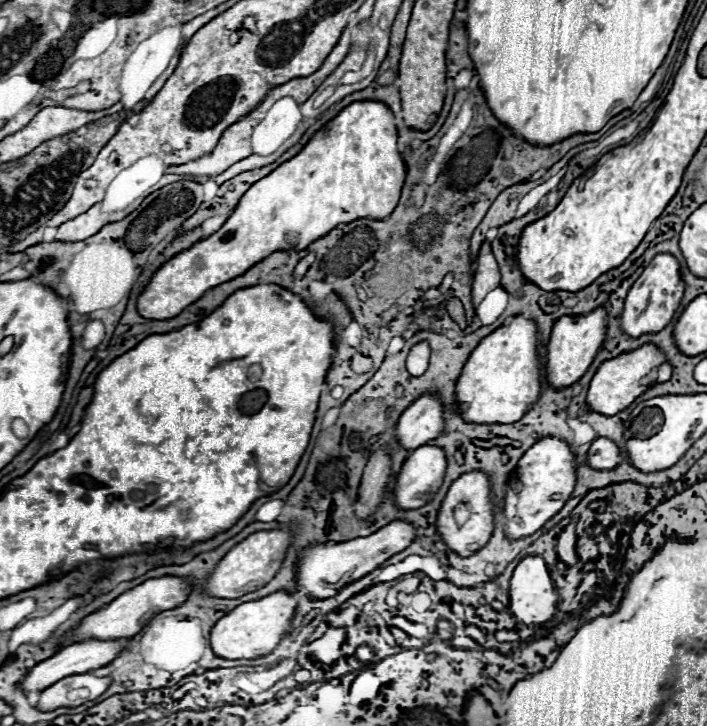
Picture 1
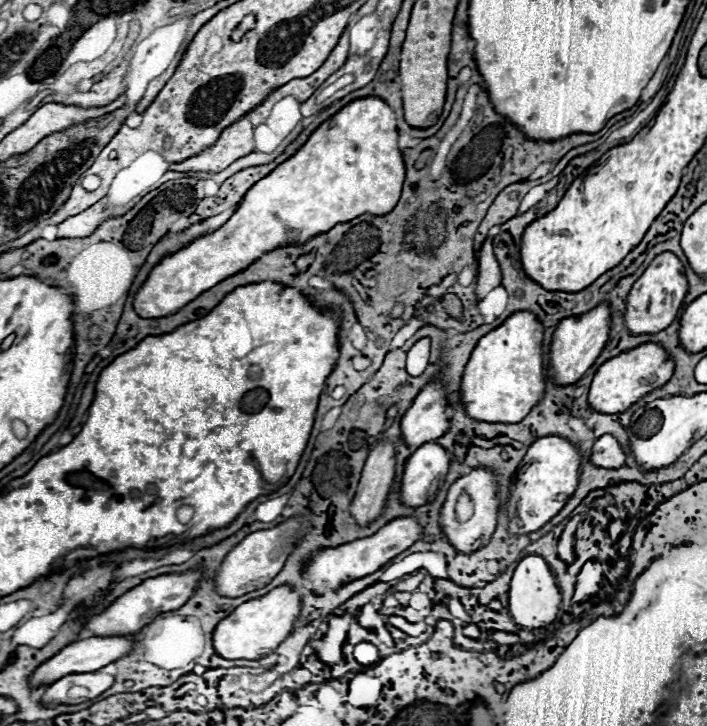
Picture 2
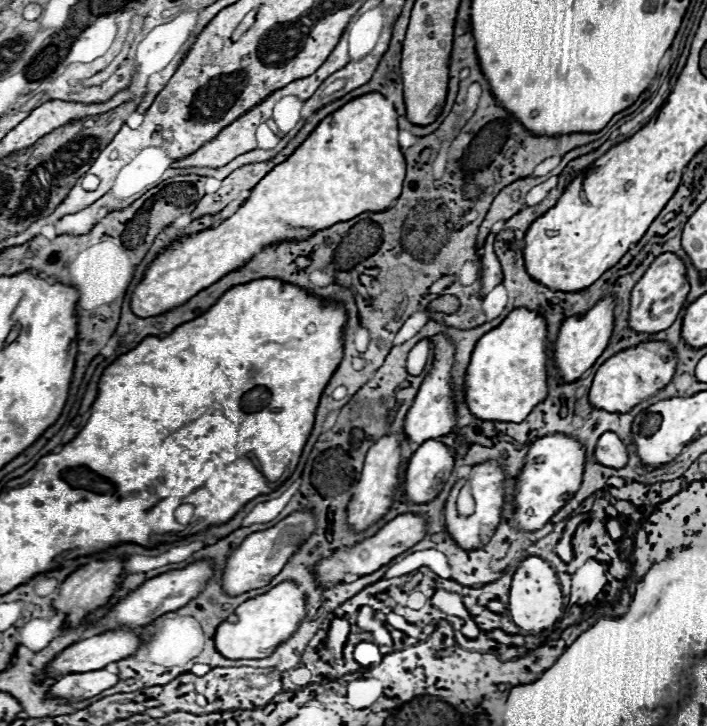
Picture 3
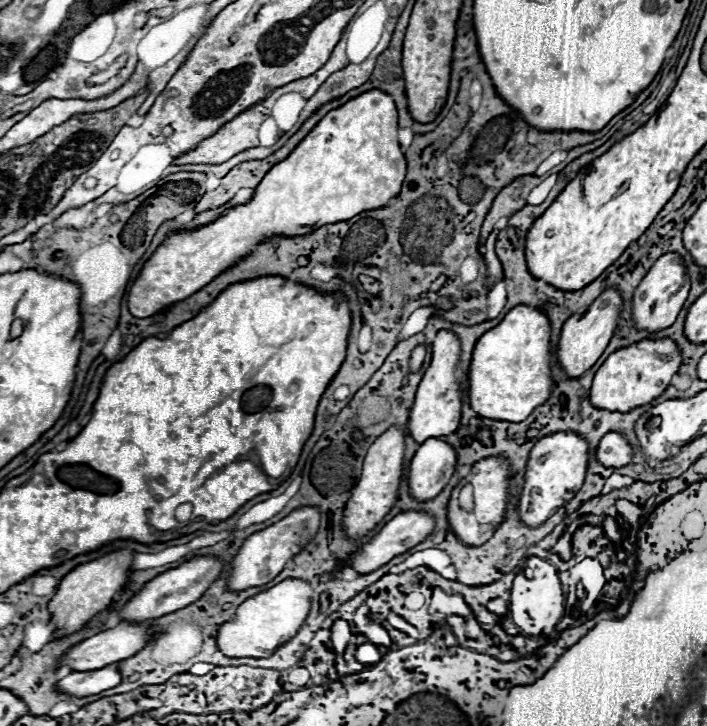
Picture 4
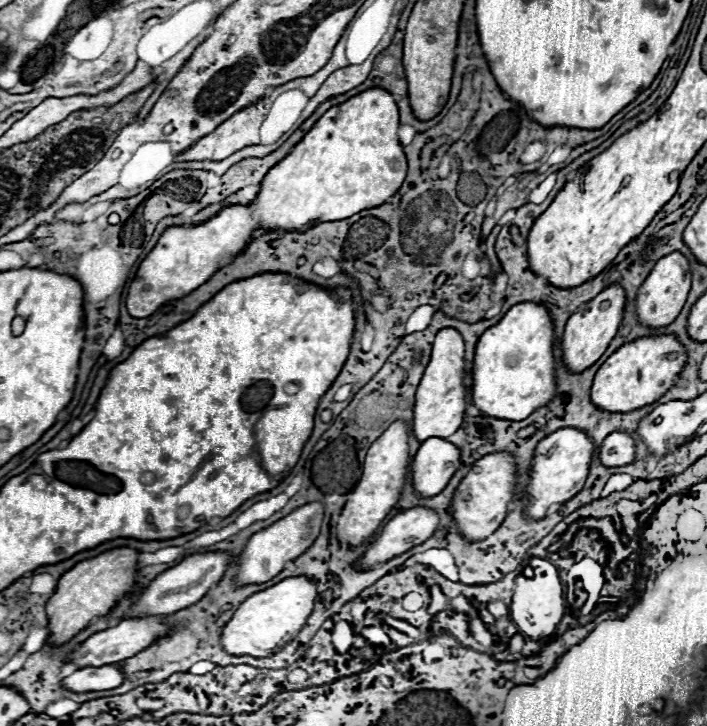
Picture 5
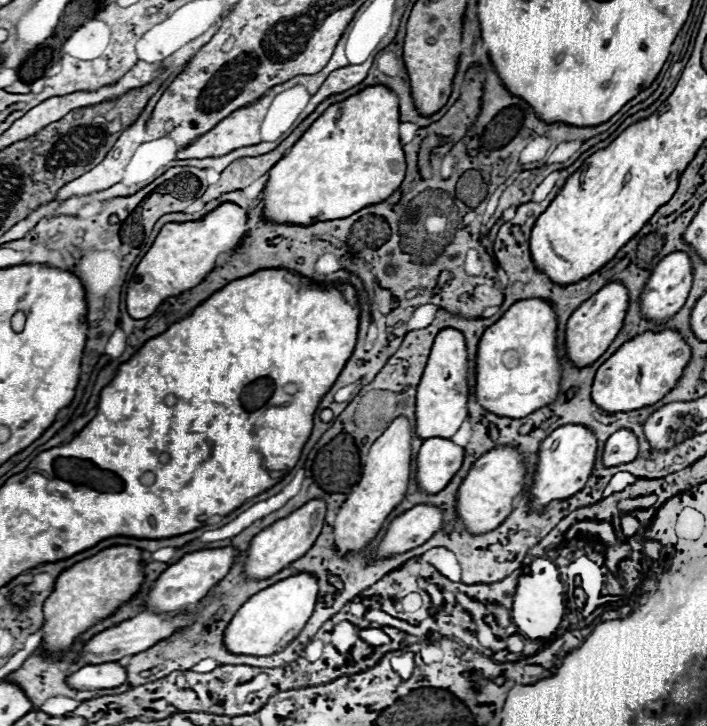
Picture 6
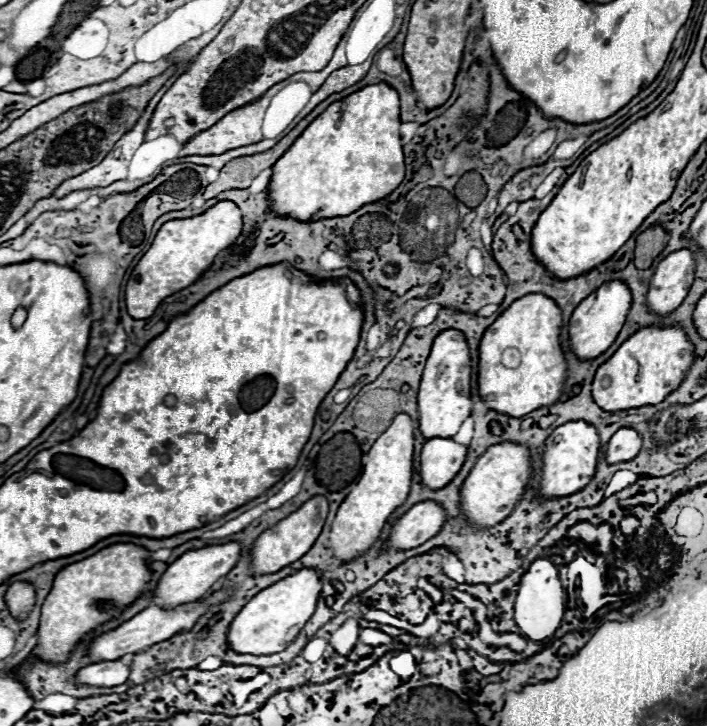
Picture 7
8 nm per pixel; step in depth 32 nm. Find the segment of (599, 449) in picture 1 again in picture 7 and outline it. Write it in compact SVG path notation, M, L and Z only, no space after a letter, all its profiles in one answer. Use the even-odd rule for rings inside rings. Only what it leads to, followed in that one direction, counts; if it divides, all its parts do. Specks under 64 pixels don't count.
M620 428L606 450L606 462L628 462L642 448L642 436L634 428Z

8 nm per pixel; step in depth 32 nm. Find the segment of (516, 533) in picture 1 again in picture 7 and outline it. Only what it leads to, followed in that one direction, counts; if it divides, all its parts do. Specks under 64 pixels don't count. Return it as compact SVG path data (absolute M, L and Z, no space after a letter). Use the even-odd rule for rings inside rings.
M574 420L558 426L546 440L540 496L550 498L550 496L564 496L582 490L594 478L598 456L600 456L600 434L592 424L584 420Z

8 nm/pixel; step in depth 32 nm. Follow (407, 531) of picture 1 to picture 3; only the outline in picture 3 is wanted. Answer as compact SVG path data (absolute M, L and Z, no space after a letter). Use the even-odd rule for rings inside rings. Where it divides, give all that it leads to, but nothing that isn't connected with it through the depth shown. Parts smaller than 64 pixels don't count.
M400 514L394 520L390 520L384 528L380 528L372 538L362 540L358 544L354 544L352 548L346 550L336 550L336 554L330 554L328 558L320 560L320 566L316 566L316 582L322 586L330 586L336 584L340 580L344 580L344 576L348 572L356 574L356 576L364 576L364 574L372 574L376 572L380 566L388 564L394 556L406 552L408 548L412 548L414 544L418 544L426 534L428 534L428 526L430 522L418 514Z

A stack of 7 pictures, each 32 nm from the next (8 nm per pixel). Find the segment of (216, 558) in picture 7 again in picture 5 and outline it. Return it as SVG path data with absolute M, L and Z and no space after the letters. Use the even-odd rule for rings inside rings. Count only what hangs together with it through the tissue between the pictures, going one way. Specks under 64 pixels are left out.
M196 552L196 554L184 556L180 564L168 568L166 572L162 572L150 582L150 586L142 592L138 602L132 606L132 616L174 614L178 610L184 610L196 604L224 576L230 562L232 562L230 552Z

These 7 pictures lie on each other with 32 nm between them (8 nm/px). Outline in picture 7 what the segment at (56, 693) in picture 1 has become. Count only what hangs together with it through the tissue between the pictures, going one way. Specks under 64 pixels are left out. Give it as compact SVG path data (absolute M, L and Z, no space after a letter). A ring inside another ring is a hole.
M130 654L116 660L102 660L96 664L88 664L76 674L76 682L86 686L118 686L128 680L130 664L132 664Z

